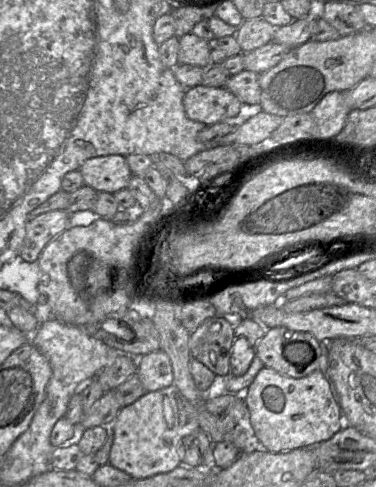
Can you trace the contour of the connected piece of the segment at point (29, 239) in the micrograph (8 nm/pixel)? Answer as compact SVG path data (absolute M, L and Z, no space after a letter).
M49 211L29 219L20 257L27 262L36 261L45 246L58 234L68 229L68 223L68 211Z

